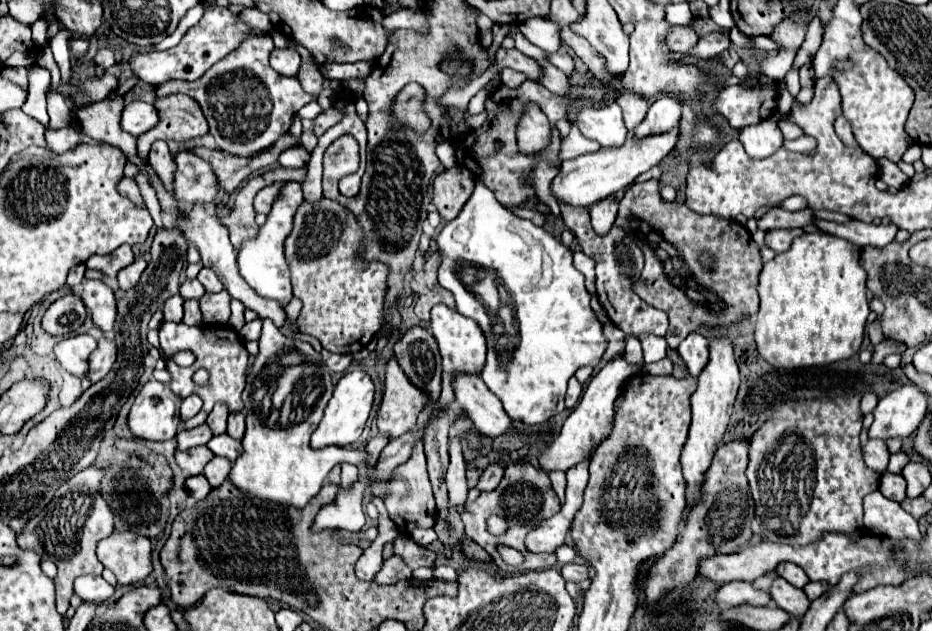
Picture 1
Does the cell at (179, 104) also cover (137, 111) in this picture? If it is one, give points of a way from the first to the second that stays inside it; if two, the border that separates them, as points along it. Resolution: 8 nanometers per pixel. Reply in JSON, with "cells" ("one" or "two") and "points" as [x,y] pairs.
{"cells":"two","points":[[137,137],[145,134],[160,122],[159,110],[155,104]]}

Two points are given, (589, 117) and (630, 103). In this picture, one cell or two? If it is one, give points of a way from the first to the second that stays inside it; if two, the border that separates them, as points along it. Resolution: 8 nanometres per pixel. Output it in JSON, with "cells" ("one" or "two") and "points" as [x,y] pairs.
{"cells":"two","points":[[614,100],[616,101],[616,104],[620,106],[620,108],[622,109],[624,124],[631,133]]}

